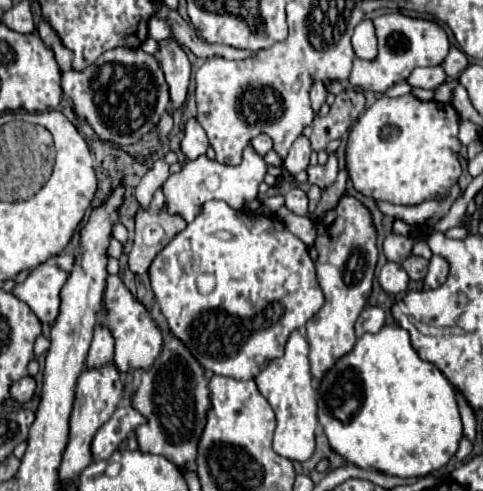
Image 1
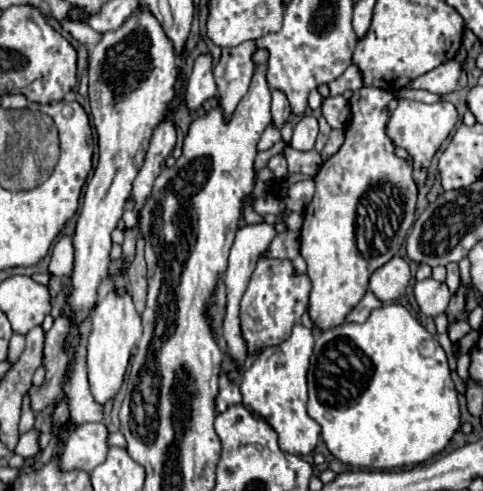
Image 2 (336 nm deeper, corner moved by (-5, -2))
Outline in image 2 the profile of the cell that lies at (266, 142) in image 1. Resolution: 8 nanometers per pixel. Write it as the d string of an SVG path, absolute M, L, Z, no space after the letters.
M272 92L272 122L274 126L282 128L286 124L286 120L290 118L290 104L288 98L284 96L284 92Z

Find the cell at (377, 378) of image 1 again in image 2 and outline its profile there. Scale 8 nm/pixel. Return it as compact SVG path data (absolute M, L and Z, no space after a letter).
M400 304L380 306L364 324L316 330L314 354L308 370L308 414L322 426L322 440L332 456L344 464L392 470L424 464L450 442L460 428L458 392L450 378L446 352L438 340Z

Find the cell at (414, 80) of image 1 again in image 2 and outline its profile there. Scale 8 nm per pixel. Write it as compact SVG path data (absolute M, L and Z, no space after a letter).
M448 60L448 62L440 64L438 68L426 72L424 76L418 76L408 86L410 88L422 88L422 90L444 96L444 94L450 94L456 88L460 72L462 72L460 64L456 60Z

